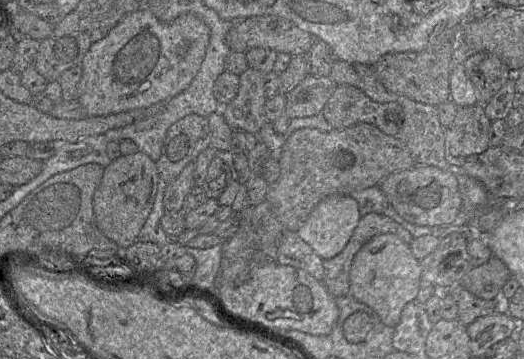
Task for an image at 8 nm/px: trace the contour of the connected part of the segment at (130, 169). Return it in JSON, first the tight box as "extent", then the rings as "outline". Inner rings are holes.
{"extent":[93,151,158,249],"outline":[[[140,151],[121,155],[104,168],[93,197],[95,222],[98,229],[120,249],[126,249],[137,241],[137,236],[153,208],[158,184],[156,162]]]}

